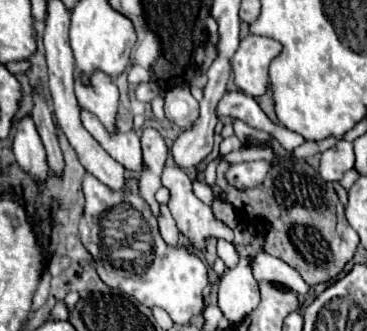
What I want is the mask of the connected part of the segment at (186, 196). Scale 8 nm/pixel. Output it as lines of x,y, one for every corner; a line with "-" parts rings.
175,164
165,166
161,180
163,180
163,186
167,186
167,188
171,190
171,200
169,200
167,206
169,206
173,218
175,218
175,222
177,222
179,232
185,236
185,240
189,242
189,246
191,246
193,252
205,254
207,242
209,242
211,238
215,238
215,240
219,240
219,238
223,238
223,240
233,240
233,230
231,230
229,226
225,226
221,220
217,220
215,214
213,214
213,210
211,210
211,206
203,204
203,202
193,194
193,190
191,190
191,178
185,174
185,170
181,170
181,168
175,166

